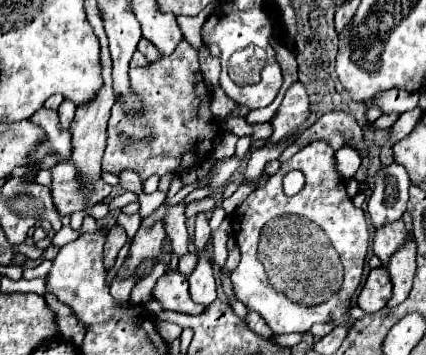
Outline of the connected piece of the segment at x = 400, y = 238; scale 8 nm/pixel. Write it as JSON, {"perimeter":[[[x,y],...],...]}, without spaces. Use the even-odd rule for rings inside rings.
{"perimeter":[[[397,220],[393,222],[393,226],[385,226],[385,230],[375,232],[373,250],[379,256],[383,268],[387,268],[389,258],[405,244],[405,238],[407,238],[407,228],[403,220]]]}

